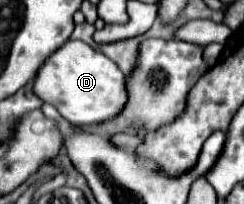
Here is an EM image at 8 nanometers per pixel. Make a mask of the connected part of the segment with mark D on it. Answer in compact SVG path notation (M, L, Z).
M68 40L40 66L32 92L44 104L52 104L64 120L76 126L92 126L118 116L126 104L126 74L102 52L82 40Z

